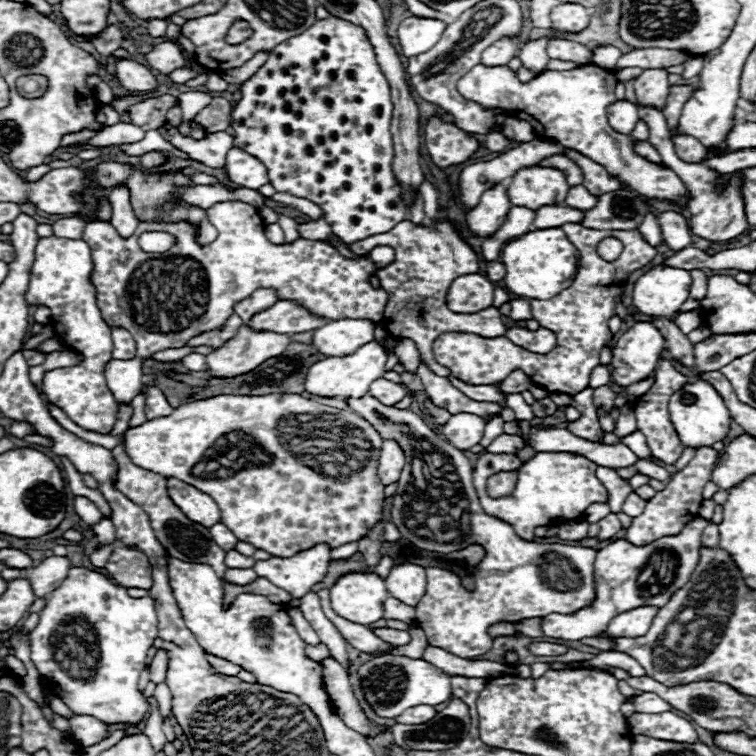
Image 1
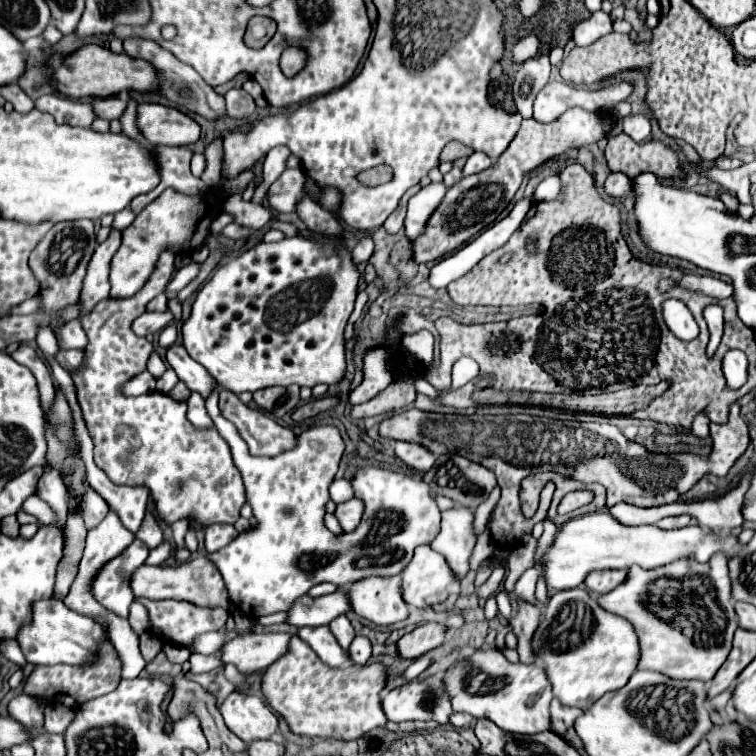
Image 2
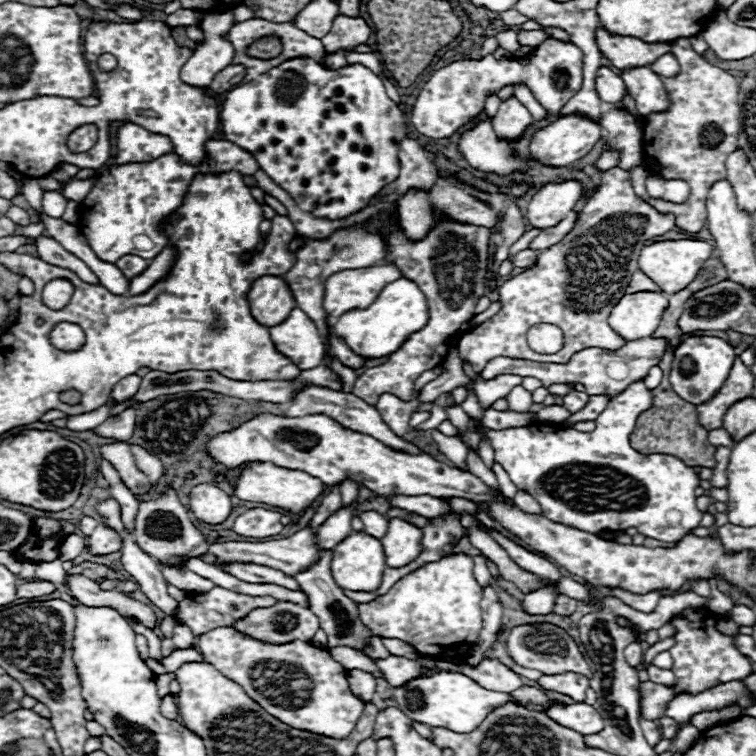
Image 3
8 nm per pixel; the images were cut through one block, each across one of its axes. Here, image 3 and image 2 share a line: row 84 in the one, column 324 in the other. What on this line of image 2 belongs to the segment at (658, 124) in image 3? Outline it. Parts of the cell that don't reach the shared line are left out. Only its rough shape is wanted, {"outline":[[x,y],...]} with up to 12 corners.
{"outline":[[298,636],[262,672],[298,736],[386,726],[386,668],[330,668]]}

